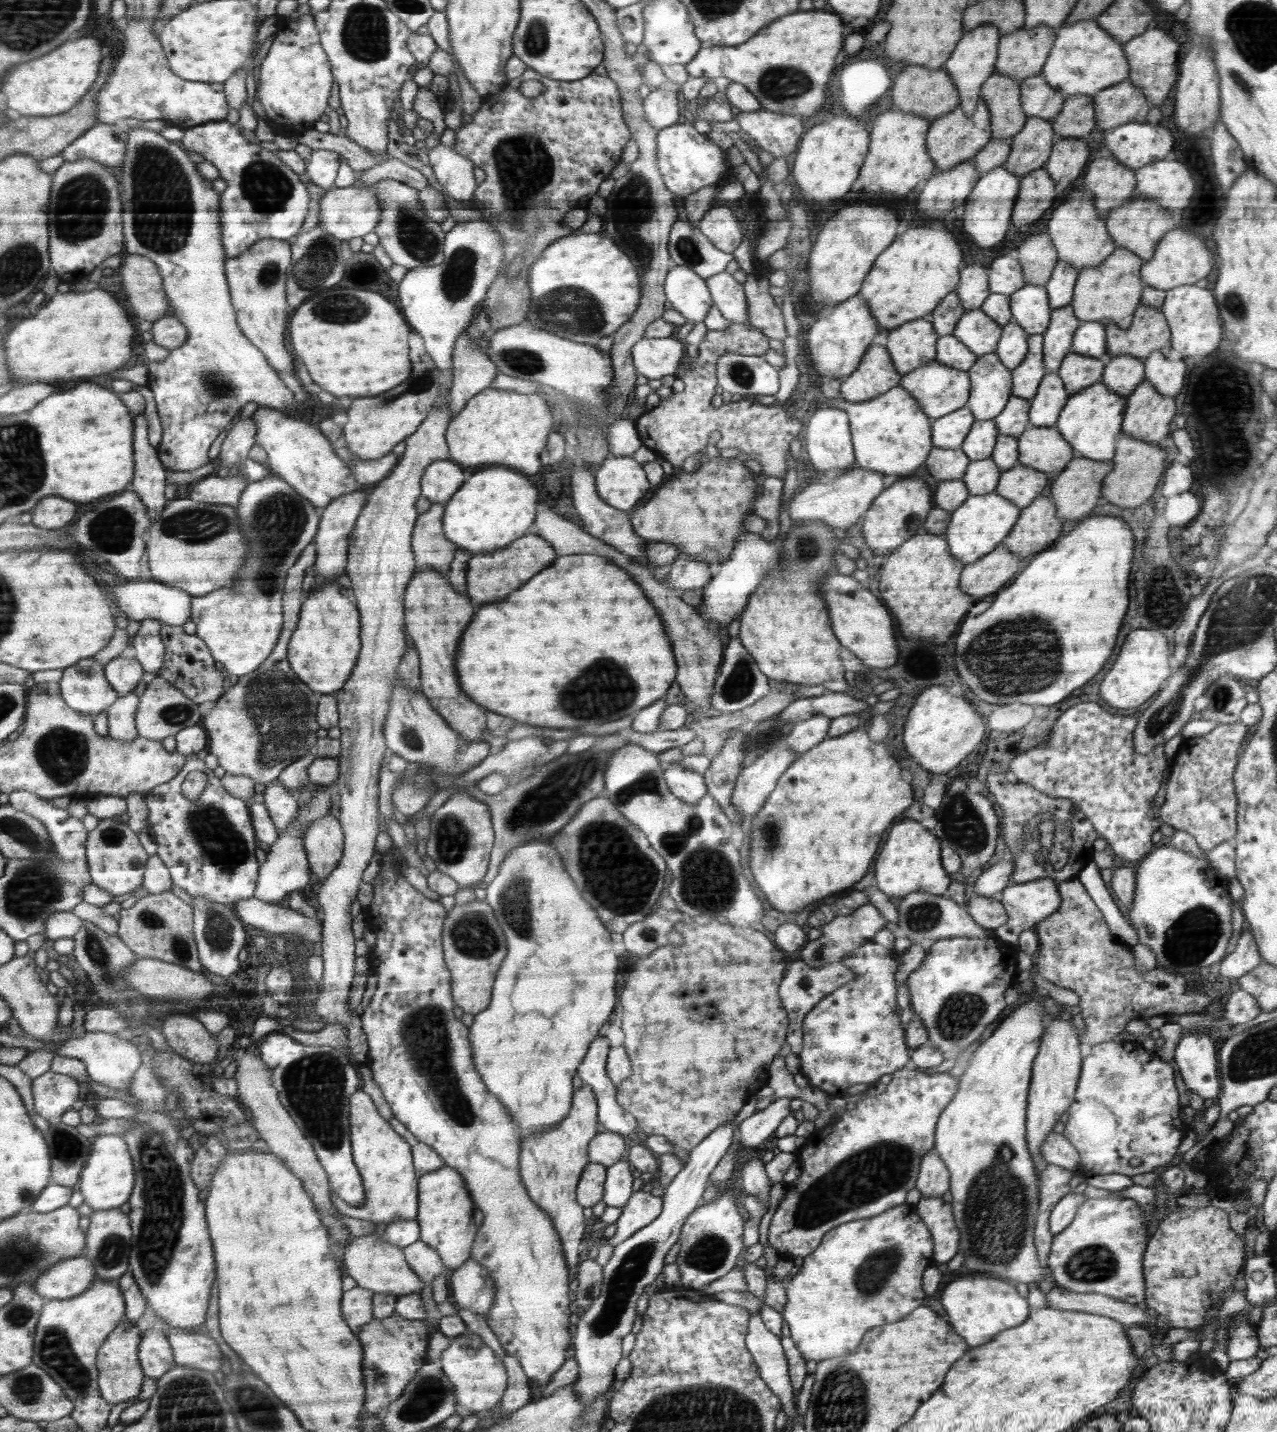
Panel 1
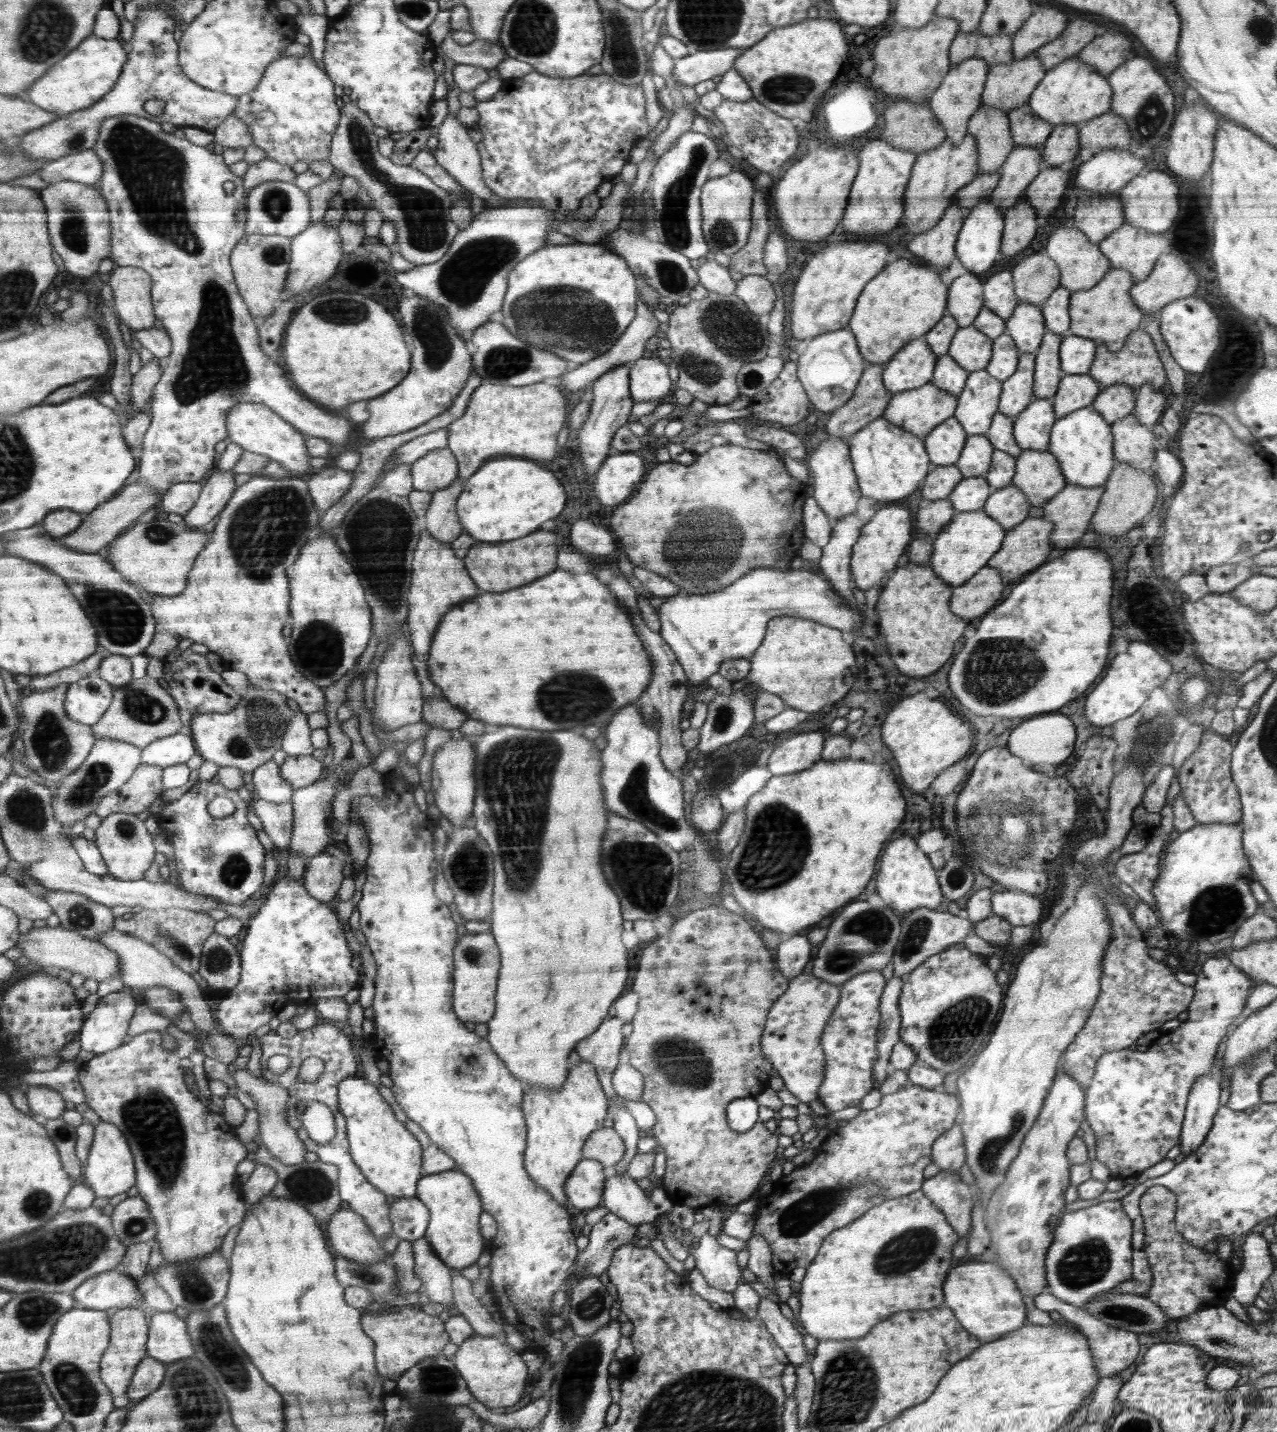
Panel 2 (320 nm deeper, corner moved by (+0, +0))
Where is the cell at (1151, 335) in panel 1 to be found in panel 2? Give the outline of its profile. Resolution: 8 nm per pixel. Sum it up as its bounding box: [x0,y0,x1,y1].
[1088,328,1167,390]

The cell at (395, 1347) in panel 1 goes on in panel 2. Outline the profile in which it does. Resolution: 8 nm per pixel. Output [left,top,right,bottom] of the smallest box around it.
[361,1303,448,1381]

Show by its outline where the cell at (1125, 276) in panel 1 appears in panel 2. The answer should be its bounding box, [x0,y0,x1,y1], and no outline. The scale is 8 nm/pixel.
[1069,267,1144,353]

